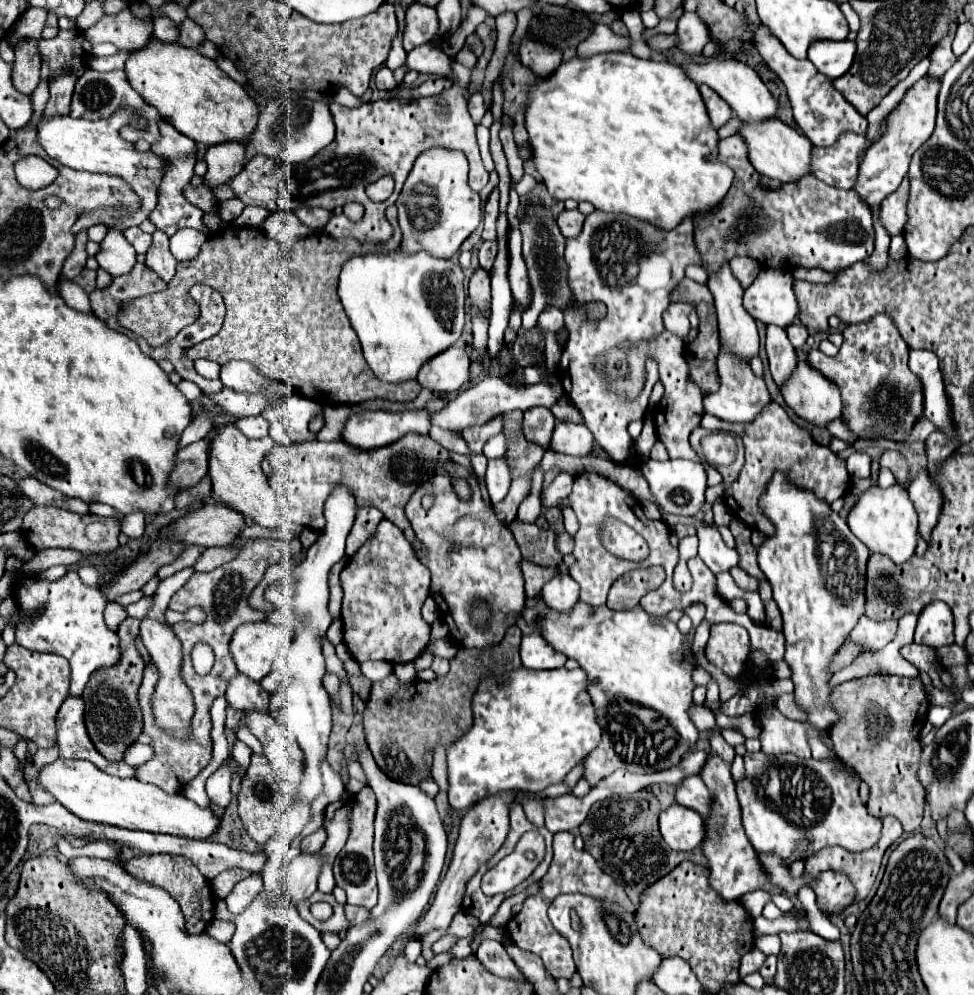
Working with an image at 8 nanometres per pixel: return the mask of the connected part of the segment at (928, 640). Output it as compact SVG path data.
M942 600L930 602L920 612L914 642L932 648L954 644L954 616L946 602Z

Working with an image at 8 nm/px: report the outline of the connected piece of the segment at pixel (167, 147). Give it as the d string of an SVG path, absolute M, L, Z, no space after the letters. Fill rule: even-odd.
M164 120L164 126L160 126L160 132L164 134L164 138L152 146L152 152L156 156L160 156L166 164L168 164L168 170L166 174L162 176L160 180L160 188L158 188L158 204L156 208L150 212L148 220L162 232L166 232L168 236L172 236L176 230L180 228L196 228L200 232L206 232L208 230L204 228L202 224L202 210L192 206L184 196L182 196L182 186L186 186L194 174L194 164L196 164L196 142L188 136L184 136L182 132L178 132L176 128L172 128L166 120Z

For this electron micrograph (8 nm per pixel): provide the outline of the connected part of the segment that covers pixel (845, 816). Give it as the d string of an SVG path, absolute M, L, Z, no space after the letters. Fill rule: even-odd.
M746 752L744 762L746 772L736 784L736 792L746 836L758 852L790 858L796 846L806 840L806 858L810 858L834 844L850 852L864 852L878 842L882 822L866 812L866 804L858 796L860 778L850 778L838 764L764 752Z

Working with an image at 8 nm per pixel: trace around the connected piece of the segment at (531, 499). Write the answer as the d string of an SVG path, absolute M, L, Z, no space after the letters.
M542 472L534 474L534 482L528 498L520 504L518 508L517 519L521 523L534 523L539 515L541 515L541 500L542 484L544 475Z

